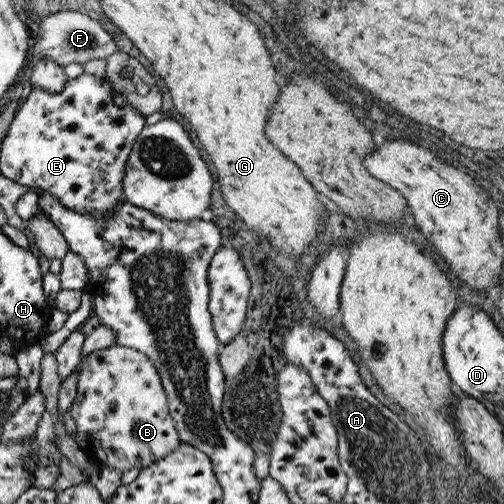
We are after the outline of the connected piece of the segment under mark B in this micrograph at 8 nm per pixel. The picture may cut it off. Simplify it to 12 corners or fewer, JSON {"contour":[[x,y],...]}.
{"contour":[[146,354],[83,357],[69,411],[87,460],[139,470],[180,445]]}

